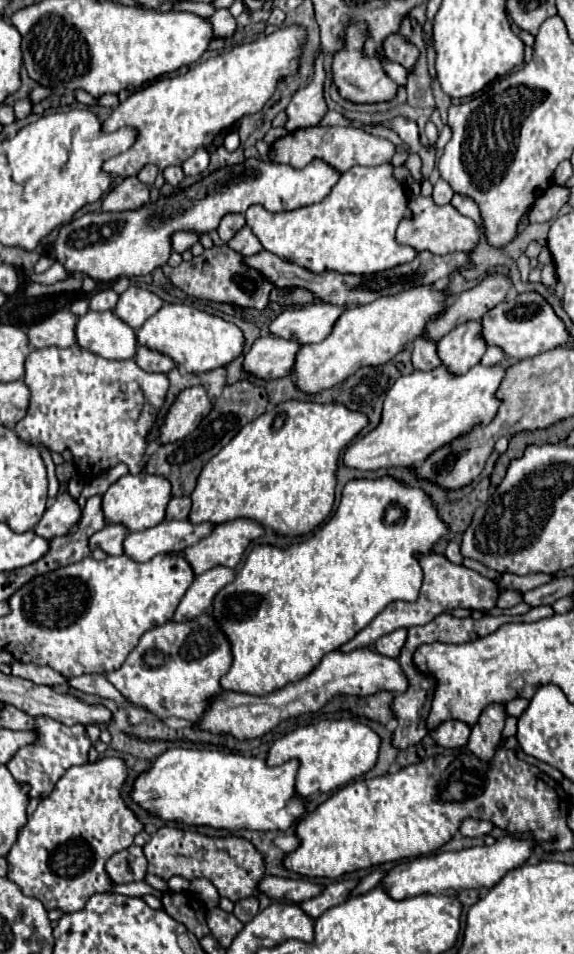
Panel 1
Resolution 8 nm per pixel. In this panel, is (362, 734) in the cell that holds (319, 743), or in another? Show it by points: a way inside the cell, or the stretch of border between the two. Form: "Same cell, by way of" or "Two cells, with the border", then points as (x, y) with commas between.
Same cell, by way of (350, 743)

